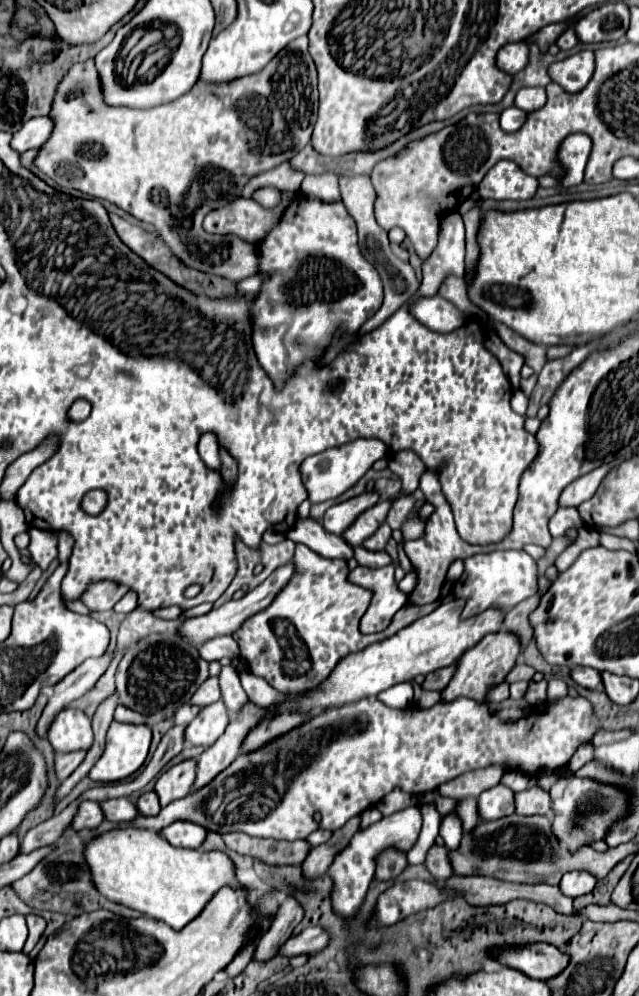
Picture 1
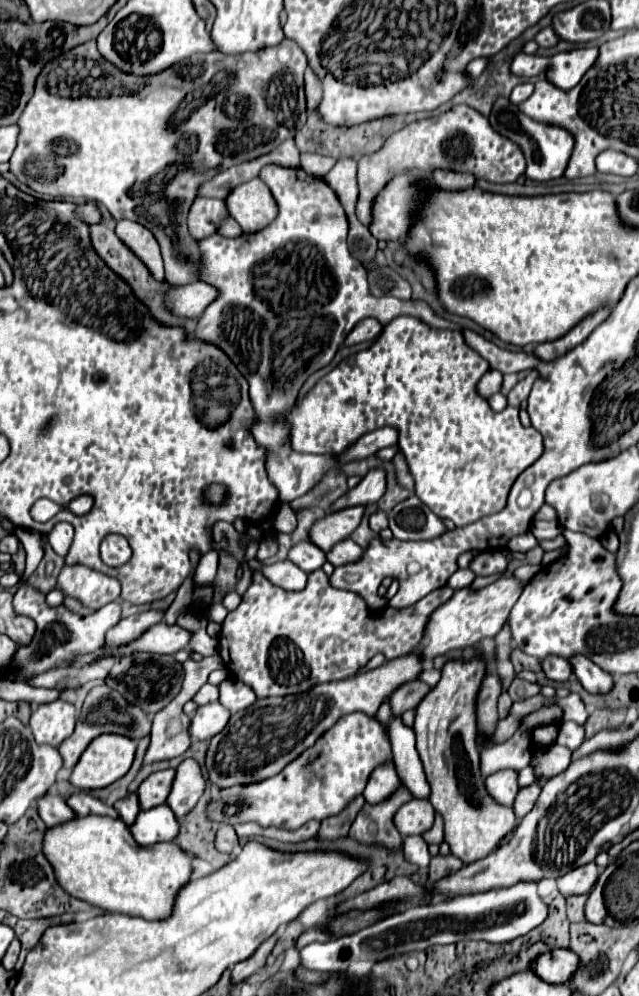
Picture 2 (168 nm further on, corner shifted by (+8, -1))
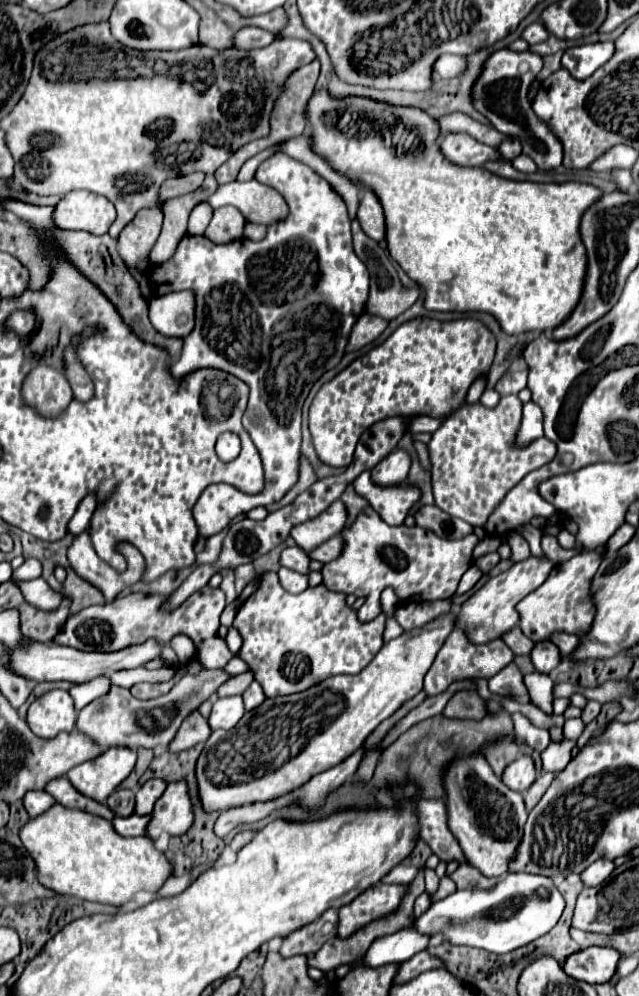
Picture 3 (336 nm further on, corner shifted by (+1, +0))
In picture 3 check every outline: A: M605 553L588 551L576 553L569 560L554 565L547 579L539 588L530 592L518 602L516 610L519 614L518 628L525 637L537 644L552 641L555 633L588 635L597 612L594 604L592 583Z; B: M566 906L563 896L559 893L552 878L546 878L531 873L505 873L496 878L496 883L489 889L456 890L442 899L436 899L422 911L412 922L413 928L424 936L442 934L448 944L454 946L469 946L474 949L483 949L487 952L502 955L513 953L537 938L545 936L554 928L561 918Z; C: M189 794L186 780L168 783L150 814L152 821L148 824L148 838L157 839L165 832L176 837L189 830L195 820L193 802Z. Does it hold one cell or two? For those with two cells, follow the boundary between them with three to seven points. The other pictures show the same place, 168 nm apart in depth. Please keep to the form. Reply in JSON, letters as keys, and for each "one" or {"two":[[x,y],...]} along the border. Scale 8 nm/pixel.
{"A":"one","B":"one","C":"one"}

